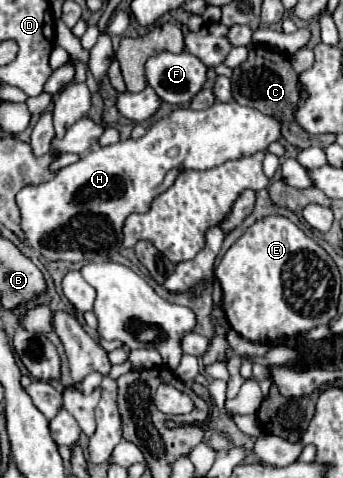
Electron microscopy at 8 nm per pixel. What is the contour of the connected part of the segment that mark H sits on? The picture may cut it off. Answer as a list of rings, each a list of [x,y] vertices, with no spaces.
[[[235,101],[215,103],[205,111],[175,109],[169,117],[159,119],[141,139],[127,139],[105,147],[95,147],[77,163],[63,167],[53,179],[41,185],[27,185],[17,193],[21,211],[21,231],[27,245],[47,261],[101,261],[113,257],[123,241],[123,221],[129,213],[145,213],[151,201],[167,191],[183,169],[211,169],[229,159],[239,159],[263,151],[273,141],[281,139],[281,119],[263,115],[253,107],[243,107]]]

